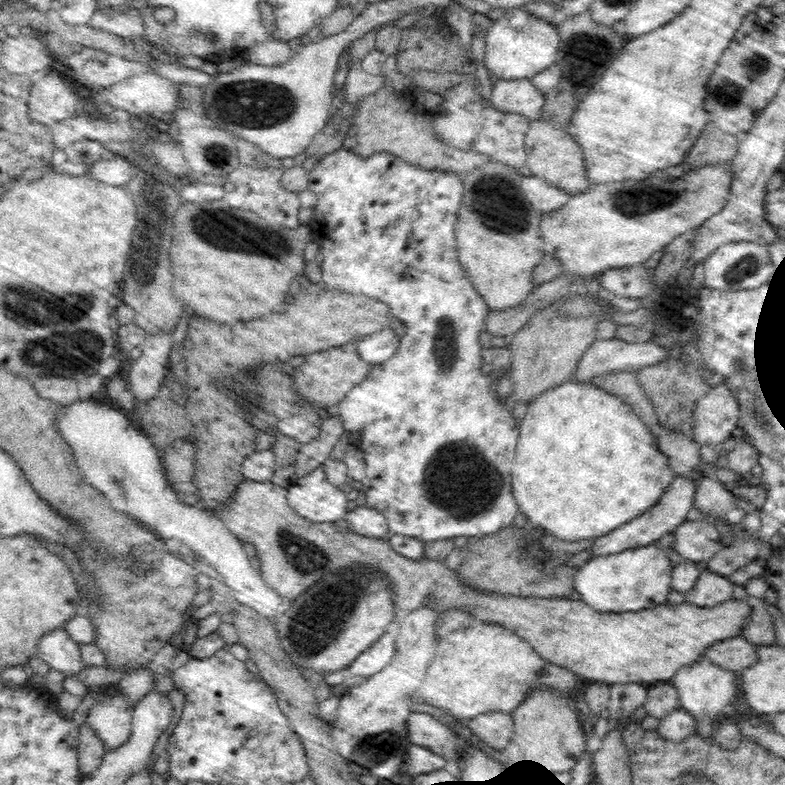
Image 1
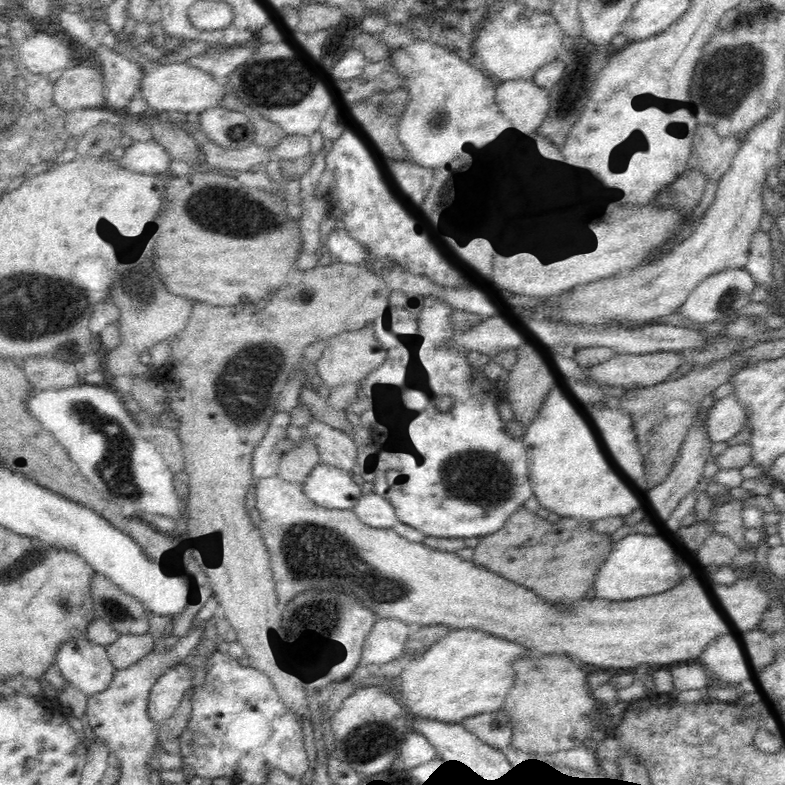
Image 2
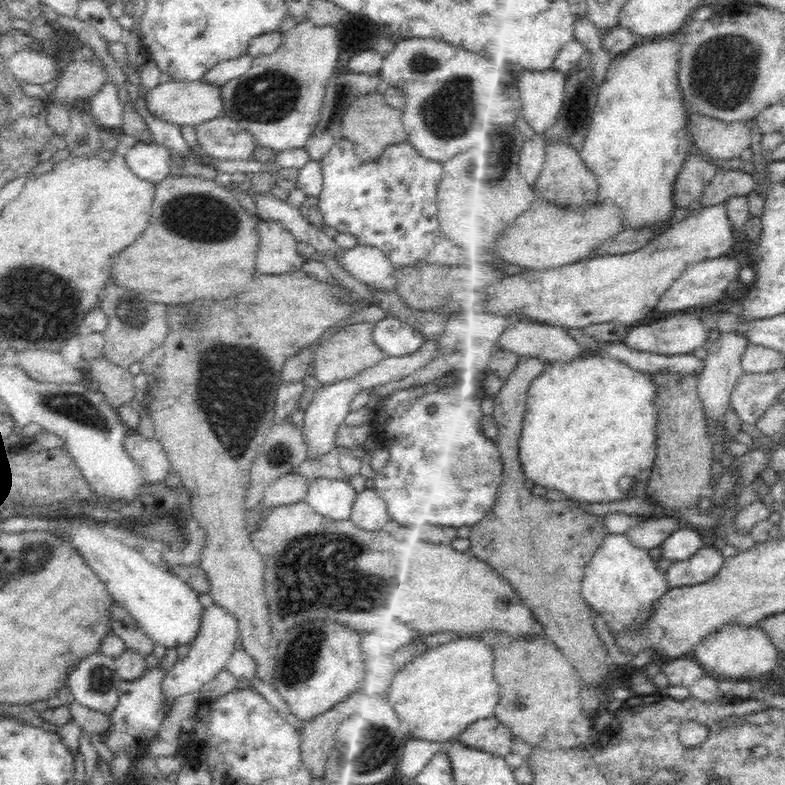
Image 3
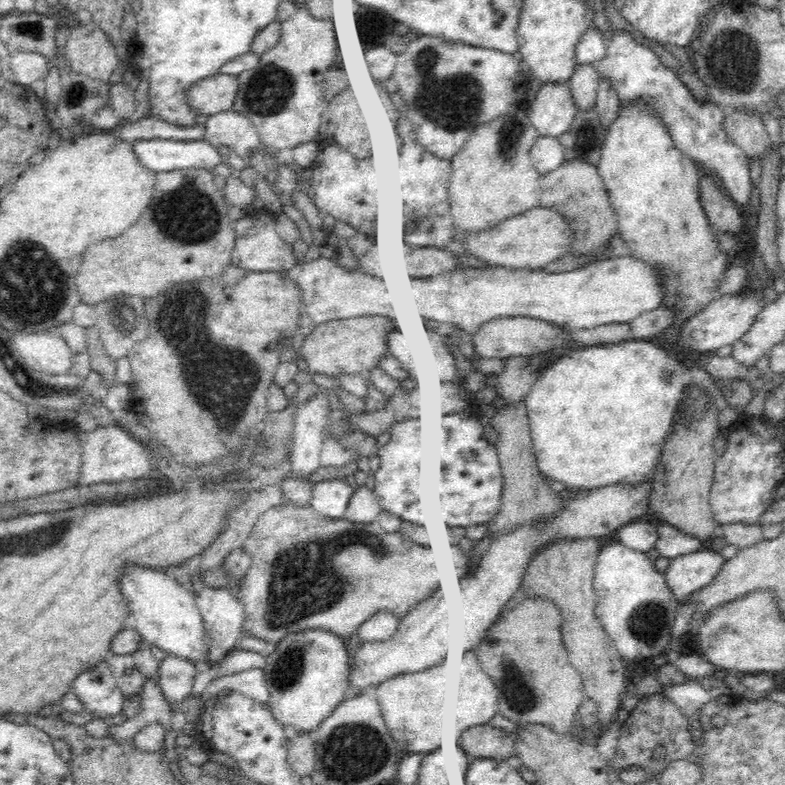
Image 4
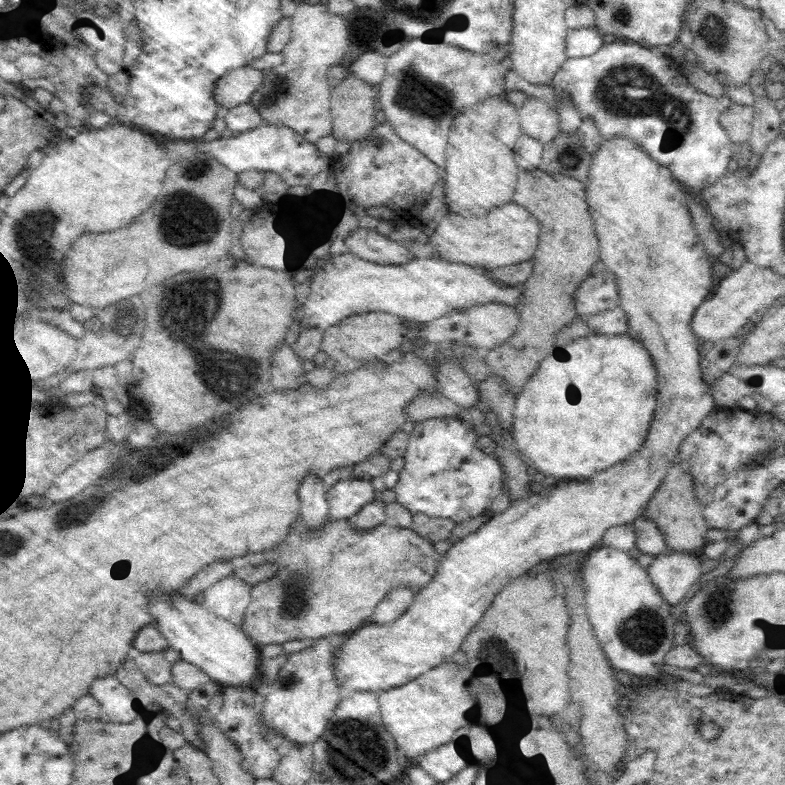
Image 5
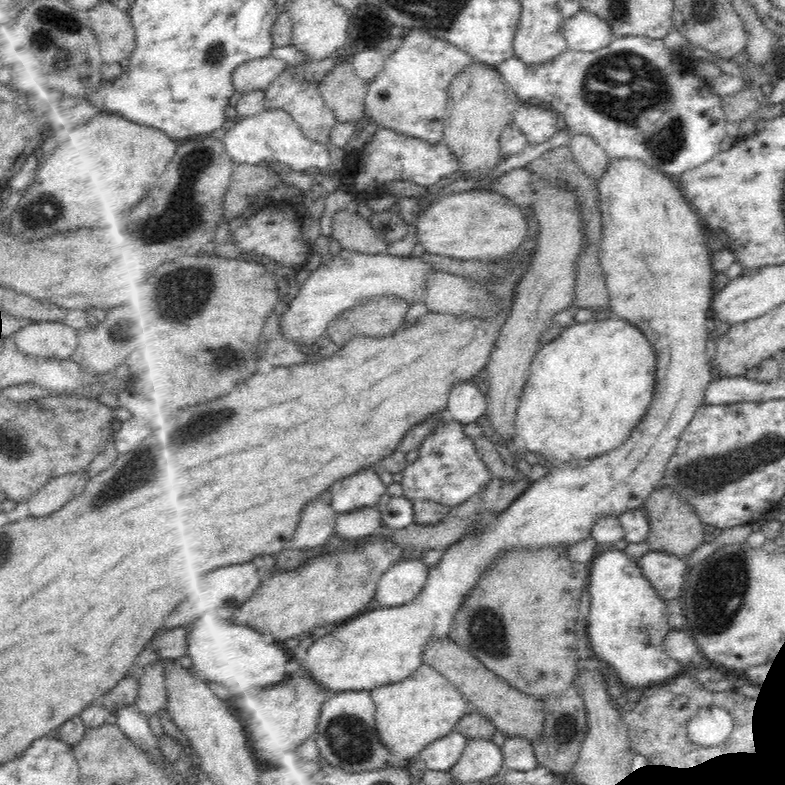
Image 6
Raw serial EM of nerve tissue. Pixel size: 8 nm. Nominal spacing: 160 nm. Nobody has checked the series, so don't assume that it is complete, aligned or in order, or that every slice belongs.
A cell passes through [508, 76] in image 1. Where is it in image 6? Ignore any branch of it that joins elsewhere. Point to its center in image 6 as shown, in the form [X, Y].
[539, 38]

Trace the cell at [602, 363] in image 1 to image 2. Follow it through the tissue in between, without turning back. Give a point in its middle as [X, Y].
[636, 370]

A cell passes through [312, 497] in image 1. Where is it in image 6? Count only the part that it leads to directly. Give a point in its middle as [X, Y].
[364, 490]

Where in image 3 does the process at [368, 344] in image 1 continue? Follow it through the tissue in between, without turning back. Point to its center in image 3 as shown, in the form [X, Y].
[395, 338]

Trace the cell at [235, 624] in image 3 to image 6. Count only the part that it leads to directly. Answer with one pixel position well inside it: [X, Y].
[225, 590]

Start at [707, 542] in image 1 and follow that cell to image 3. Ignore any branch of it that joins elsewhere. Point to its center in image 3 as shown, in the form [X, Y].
[648, 533]

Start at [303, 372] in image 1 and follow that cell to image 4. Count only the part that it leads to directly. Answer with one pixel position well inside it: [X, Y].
[349, 346]

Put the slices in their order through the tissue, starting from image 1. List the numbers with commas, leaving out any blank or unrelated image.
1, 2, 3, 4, 5, 6

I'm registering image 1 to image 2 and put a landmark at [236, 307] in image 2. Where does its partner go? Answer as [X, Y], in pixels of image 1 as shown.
[224, 318]

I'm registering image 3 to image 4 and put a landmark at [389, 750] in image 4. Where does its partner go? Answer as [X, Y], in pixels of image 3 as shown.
[396, 744]

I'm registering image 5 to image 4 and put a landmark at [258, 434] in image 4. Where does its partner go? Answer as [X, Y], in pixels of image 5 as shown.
[268, 433]

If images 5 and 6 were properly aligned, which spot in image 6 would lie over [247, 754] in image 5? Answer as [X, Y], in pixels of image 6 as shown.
[249, 758]

